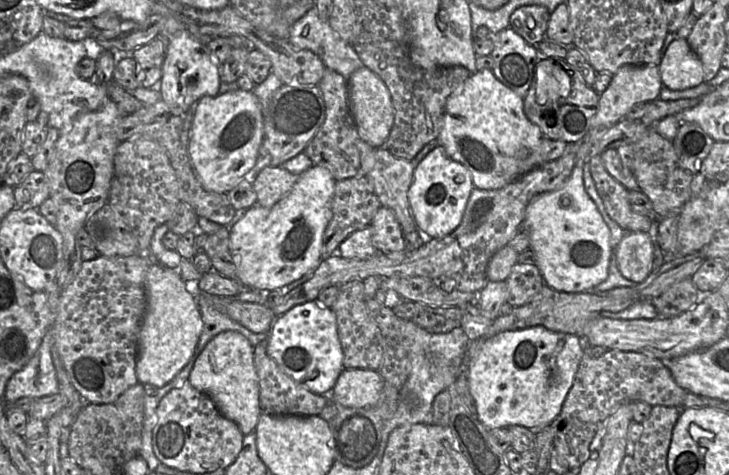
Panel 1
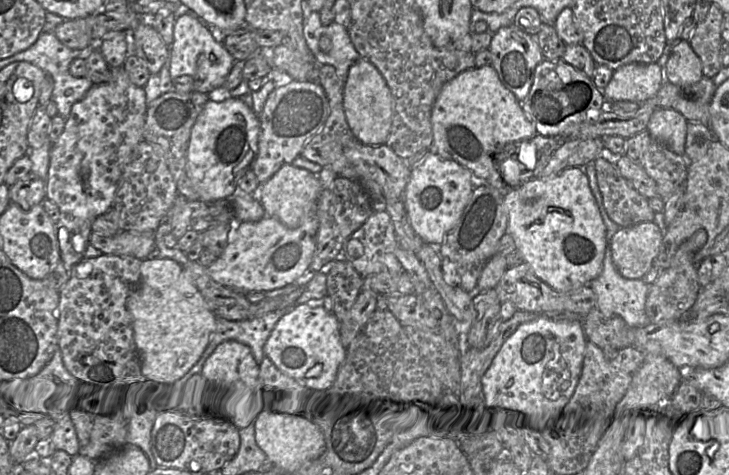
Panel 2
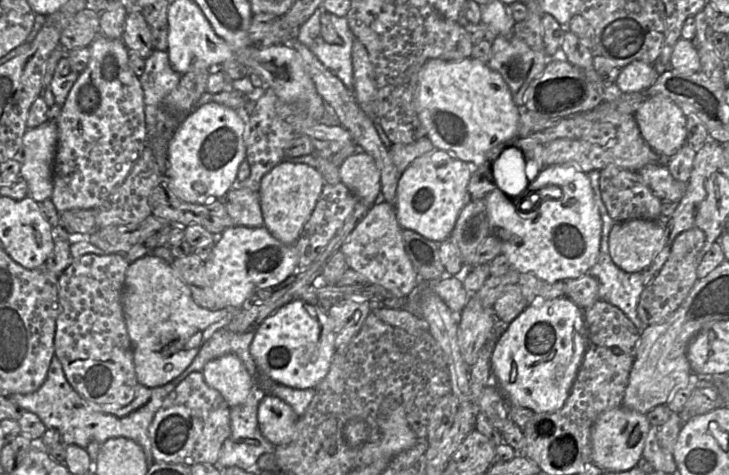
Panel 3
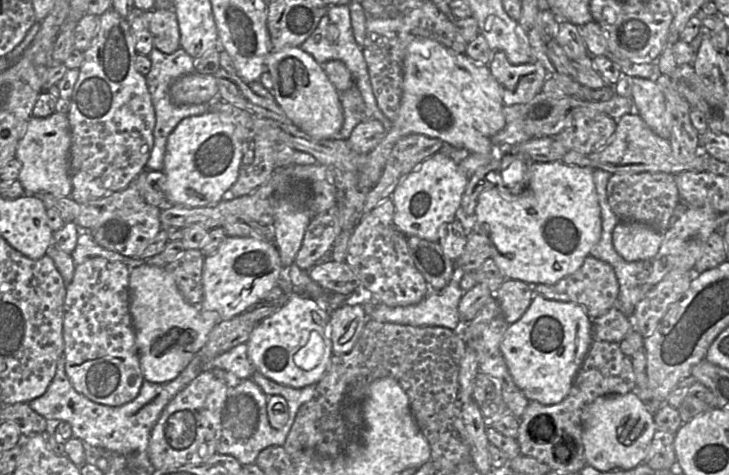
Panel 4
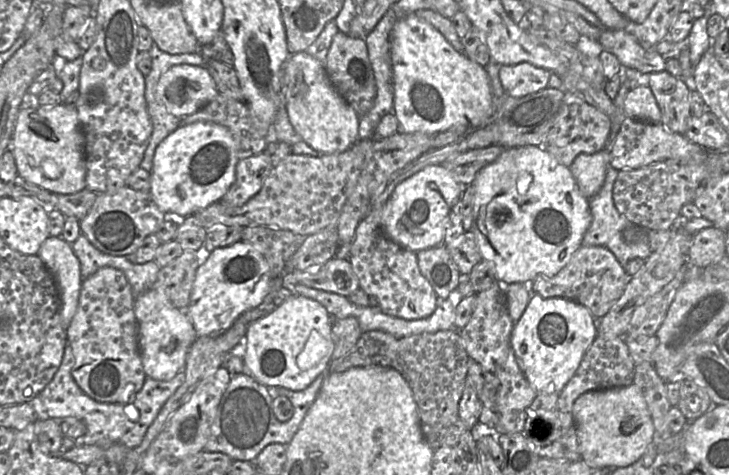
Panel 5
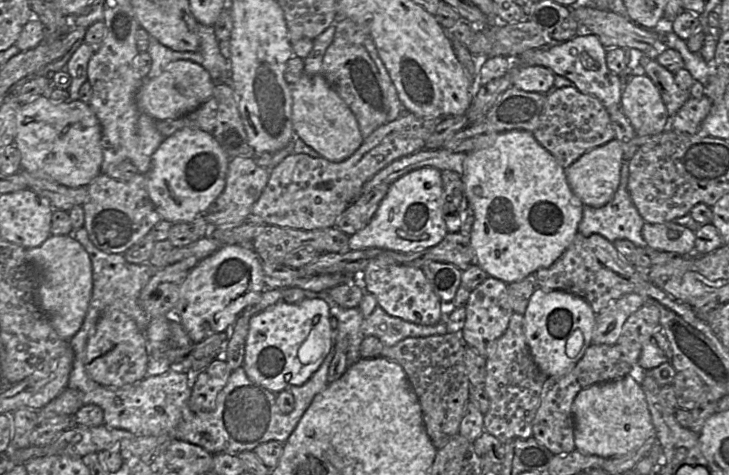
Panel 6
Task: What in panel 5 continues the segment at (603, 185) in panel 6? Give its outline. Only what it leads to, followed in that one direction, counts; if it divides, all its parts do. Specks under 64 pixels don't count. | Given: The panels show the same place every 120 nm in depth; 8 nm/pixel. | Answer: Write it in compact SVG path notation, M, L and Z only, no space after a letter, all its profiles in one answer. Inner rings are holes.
M608 149L592 154L579 154L569 167L580 192L587 199L596 195L601 189L610 161Z

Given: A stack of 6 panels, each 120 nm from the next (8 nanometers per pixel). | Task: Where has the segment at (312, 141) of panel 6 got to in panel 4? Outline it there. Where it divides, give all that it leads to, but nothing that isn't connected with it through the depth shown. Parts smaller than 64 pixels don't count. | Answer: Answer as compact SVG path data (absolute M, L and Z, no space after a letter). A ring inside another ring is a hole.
M300 47L270 52L265 66L273 82L273 98L293 125L313 138L338 139L337 134L344 123L340 93L328 79L323 66Z

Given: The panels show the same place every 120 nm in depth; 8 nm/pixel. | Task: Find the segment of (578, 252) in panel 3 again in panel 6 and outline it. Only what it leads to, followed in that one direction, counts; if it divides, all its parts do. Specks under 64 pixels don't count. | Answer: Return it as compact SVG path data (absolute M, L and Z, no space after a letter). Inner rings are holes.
M502 132L491 146L466 153L461 179L468 203L474 210L470 241L475 264L490 277L510 284L535 274L539 269L548 268L562 255L578 232L584 204L571 190L565 168L536 140L532 132Z

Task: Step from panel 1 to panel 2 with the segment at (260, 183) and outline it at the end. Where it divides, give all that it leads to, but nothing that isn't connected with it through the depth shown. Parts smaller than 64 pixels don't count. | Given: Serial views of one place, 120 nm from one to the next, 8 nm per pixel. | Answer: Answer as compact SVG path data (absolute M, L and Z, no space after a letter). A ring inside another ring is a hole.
M283 164L267 181L259 183L256 197L262 205L265 215L294 229L301 225L304 215L316 206L321 191L322 186L317 174L292 164Z

